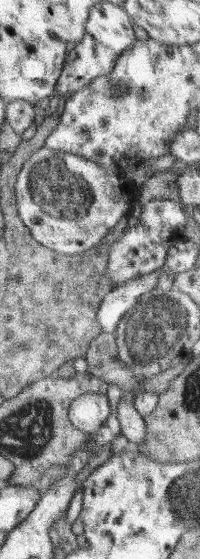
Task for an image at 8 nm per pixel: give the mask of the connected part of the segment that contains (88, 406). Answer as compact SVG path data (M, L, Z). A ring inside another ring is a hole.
M87 393L73 401L69 419L75 425L75 429L89 434L103 427L109 415L111 415L109 397L99 393Z

